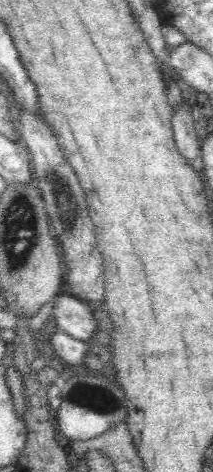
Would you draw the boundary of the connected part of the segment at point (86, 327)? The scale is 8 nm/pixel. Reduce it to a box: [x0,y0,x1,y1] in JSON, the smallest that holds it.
[54,294,98,342]

